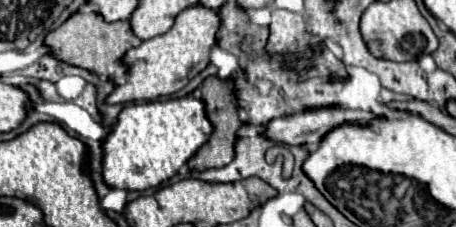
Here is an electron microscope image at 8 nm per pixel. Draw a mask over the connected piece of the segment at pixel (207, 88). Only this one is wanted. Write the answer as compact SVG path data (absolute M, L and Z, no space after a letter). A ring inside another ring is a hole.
M212 75L208 77L202 85L202 99L206 103L206 113L210 115L210 121L214 123L214 135L208 139L208 143L202 147L202 151L198 151L198 155L194 155L194 159L190 159L190 165L198 171L210 169L210 167L224 167L234 159L234 147L238 141L238 129L242 127L242 121L238 117L238 103L236 103L236 93L232 89L232 85L228 87L224 83L224 79Z

